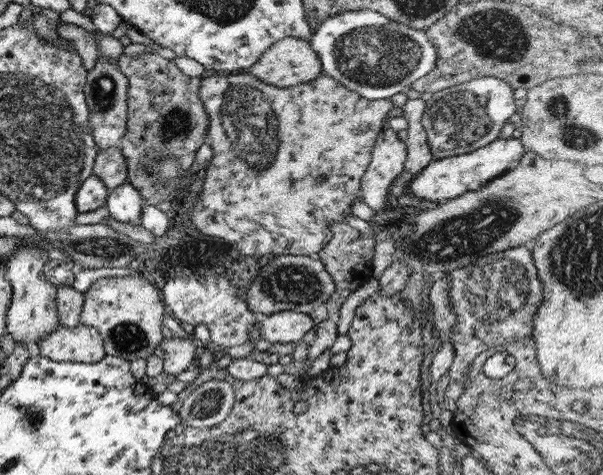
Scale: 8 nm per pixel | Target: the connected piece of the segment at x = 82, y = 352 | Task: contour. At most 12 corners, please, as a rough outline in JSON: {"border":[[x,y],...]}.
{"border":[[58,326],[38,340],[40,356],[97,362],[106,354],[97,329]]}

